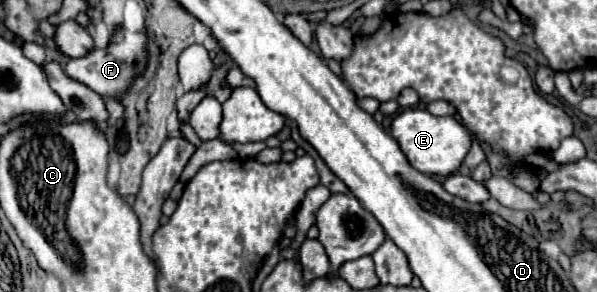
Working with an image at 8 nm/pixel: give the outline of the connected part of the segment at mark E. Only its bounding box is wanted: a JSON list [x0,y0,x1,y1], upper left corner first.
[390,108,472,176]

